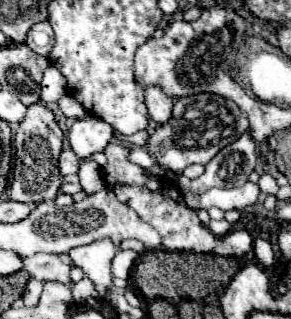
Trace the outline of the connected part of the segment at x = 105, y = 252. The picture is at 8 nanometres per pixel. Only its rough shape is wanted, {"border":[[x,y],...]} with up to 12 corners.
{"border":[[106,238],[68,252],[100,296],[112,288],[118,246]]}

